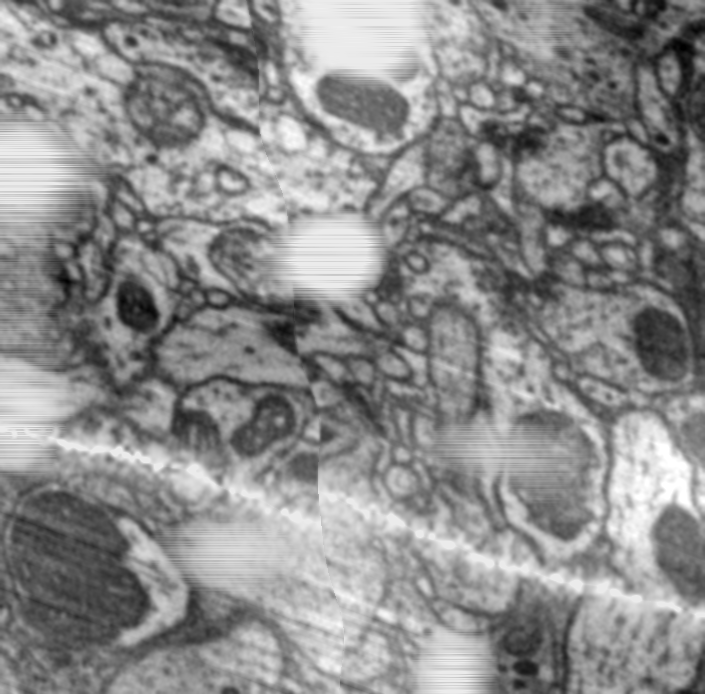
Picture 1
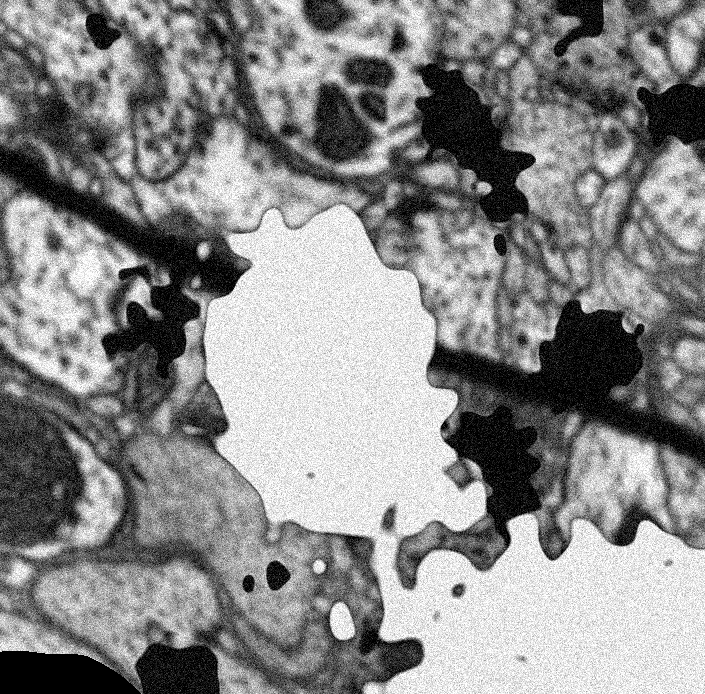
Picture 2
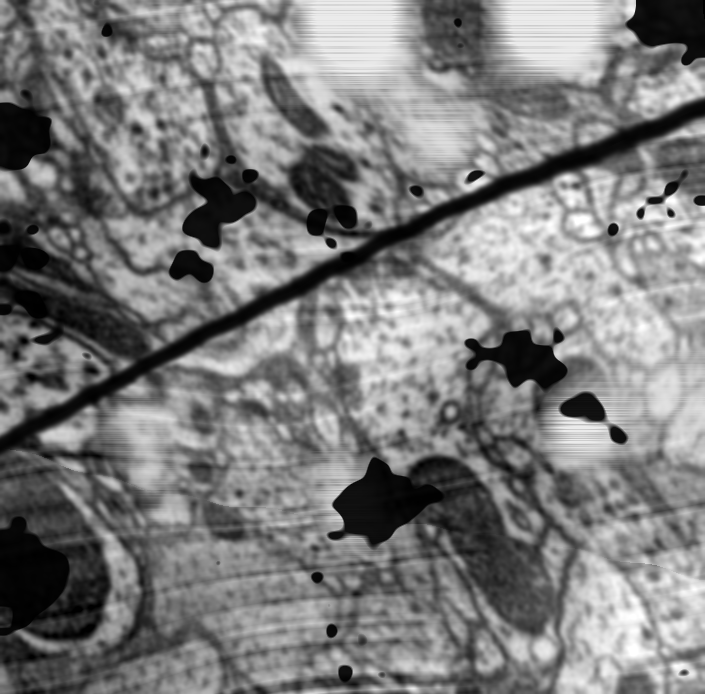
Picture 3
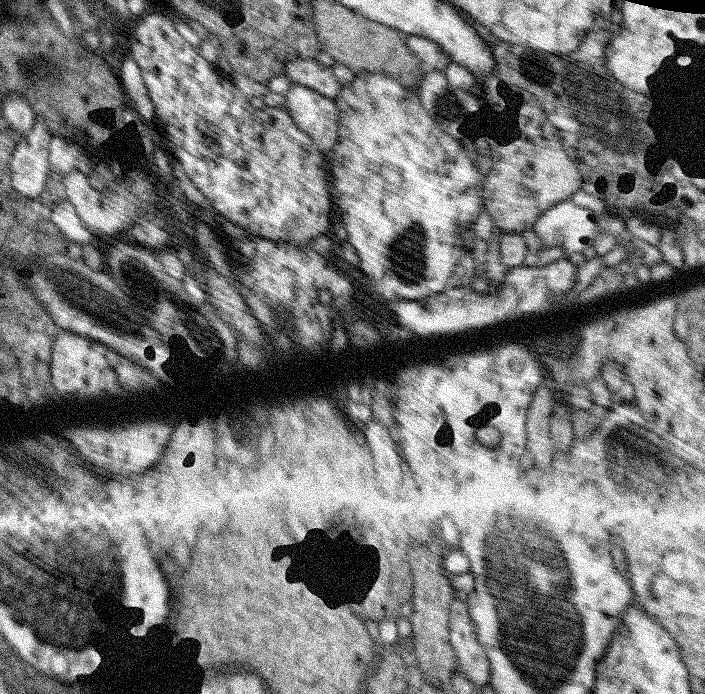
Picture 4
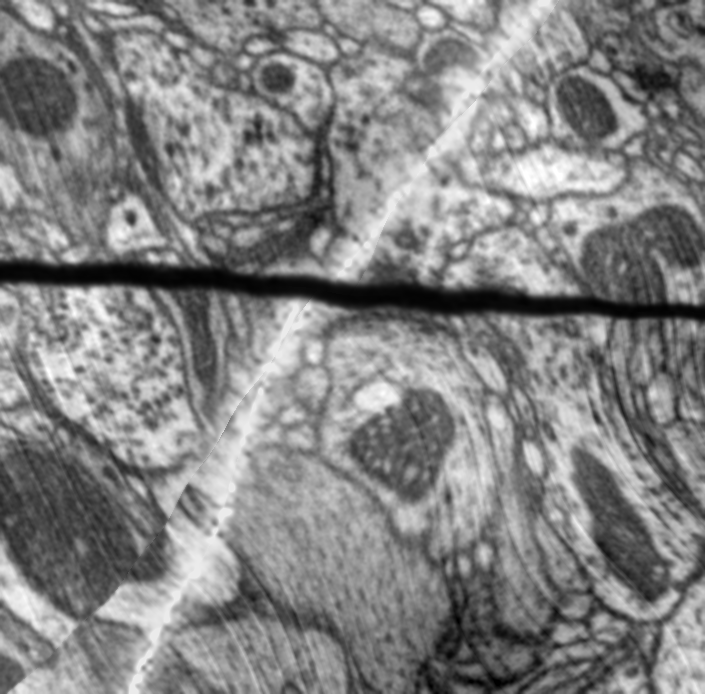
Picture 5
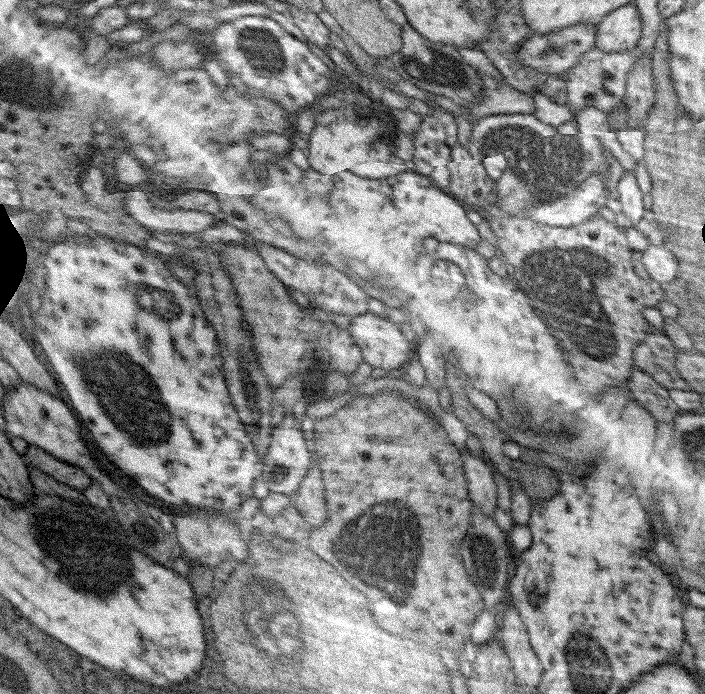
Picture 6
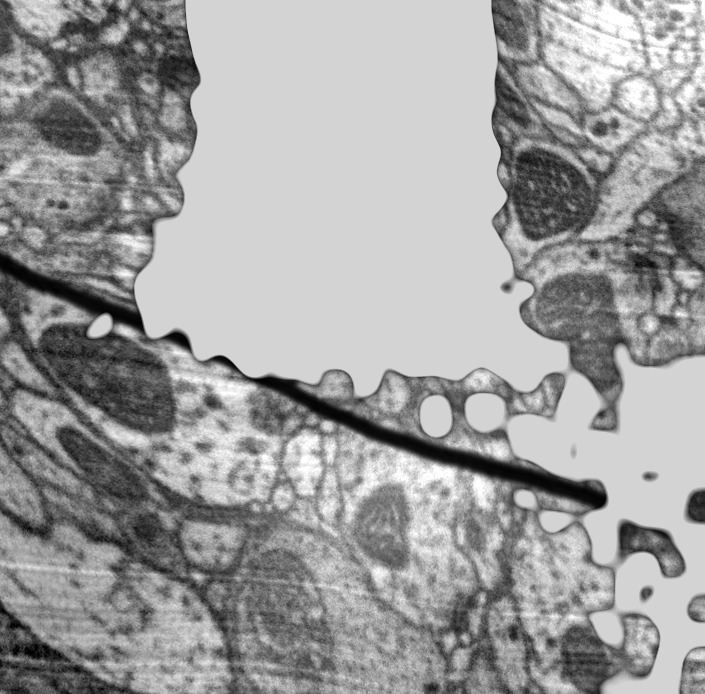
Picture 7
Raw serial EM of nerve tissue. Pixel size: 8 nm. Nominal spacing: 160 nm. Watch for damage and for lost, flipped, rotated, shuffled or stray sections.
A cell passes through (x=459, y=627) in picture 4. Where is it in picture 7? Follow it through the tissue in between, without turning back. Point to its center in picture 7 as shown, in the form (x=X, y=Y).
(x=509, y=649)

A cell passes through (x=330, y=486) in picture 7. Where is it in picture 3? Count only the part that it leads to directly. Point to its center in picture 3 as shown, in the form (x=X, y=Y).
(x=127, y=471)

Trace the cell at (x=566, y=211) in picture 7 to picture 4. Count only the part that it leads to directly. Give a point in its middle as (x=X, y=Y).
(x=563, y=222)

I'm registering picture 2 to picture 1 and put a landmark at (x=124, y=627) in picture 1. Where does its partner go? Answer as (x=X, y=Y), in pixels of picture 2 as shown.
(x=47, y=519)

